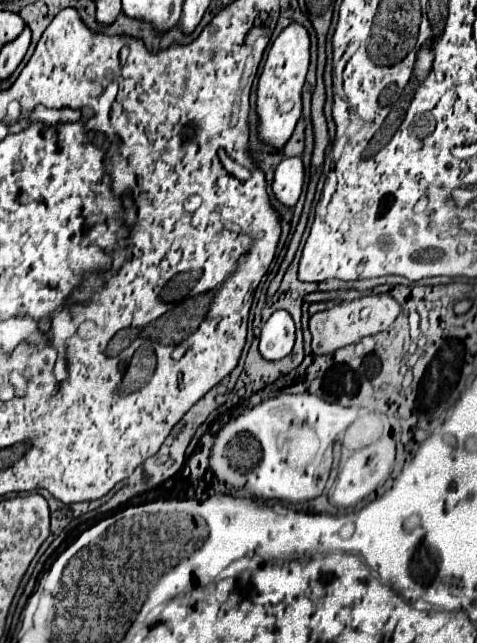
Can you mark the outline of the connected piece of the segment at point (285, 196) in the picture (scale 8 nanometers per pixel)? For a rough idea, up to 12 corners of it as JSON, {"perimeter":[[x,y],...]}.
{"perimeter":[[300,157],[284,159],[272,181],[272,193],[294,207],[304,185]]}

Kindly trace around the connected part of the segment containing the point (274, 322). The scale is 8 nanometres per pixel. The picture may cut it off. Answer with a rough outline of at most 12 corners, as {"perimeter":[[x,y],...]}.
{"perimeter":[[276,311],[260,333],[266,361],[286,357],[294,347],[290,313]]}

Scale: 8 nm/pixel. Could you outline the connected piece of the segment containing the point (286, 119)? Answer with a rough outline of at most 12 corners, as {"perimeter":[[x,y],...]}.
{"perimeter":[[308,31],[272,43],[256,89],[258,139],[278,151],[300,115]]}

